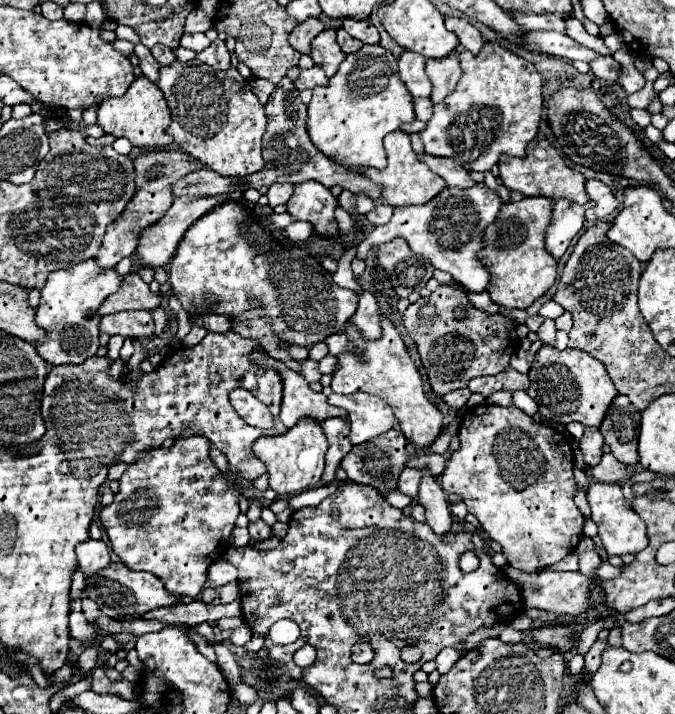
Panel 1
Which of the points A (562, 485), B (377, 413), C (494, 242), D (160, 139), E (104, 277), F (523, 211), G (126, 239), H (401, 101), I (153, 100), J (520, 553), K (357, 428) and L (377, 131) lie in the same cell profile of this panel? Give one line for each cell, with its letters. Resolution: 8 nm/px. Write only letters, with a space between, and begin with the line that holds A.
A J
B K
C F
D I
E
G
H L

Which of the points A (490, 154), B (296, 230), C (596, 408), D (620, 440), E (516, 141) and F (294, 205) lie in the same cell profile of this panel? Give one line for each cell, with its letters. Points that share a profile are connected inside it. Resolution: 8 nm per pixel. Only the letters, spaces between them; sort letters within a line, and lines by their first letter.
A E
B
C
D
F

